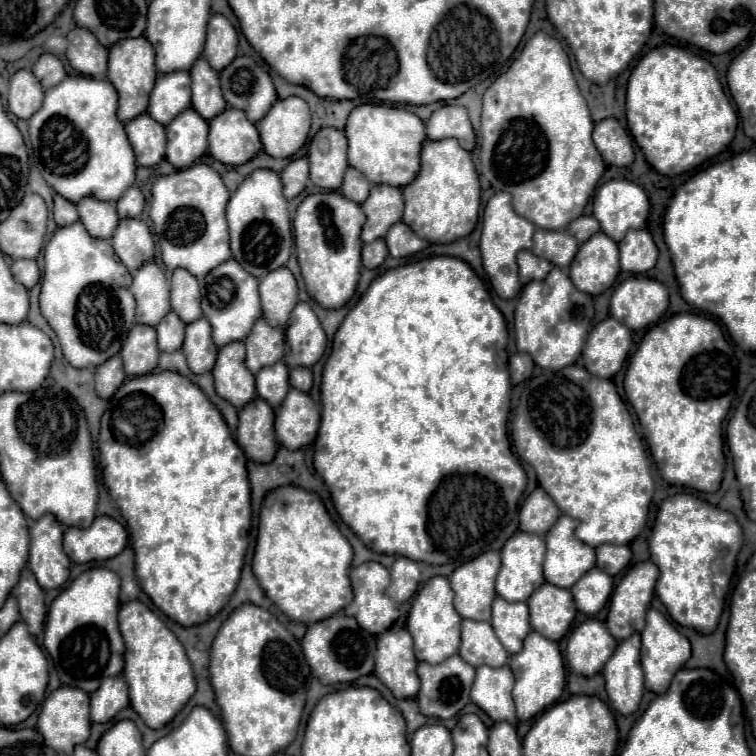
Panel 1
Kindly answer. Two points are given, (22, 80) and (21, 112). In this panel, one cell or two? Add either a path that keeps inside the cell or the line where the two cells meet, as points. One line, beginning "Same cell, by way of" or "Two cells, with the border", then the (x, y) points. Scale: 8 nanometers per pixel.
Same cell, by way of (28, 95), (22, 112)

